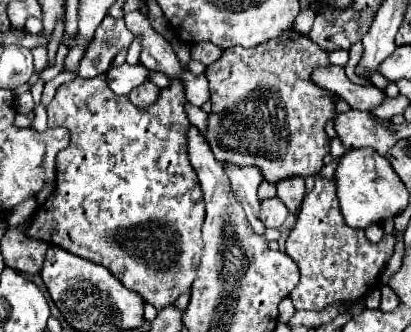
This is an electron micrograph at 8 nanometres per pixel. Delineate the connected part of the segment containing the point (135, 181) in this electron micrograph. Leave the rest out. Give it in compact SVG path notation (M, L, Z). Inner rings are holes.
M98 75L94 79L76 77L74 81L60 85L52 103L48 105L48 127L66 127L70 131L70 145L56 155L56 181L58 181L56 189L52 191L48 201L38 207L38 211L30 223L30 229L26 231L30 237L42 239L48 245L58 245L58 247L62 247L78 257L84 257L84 259L98 263L98 265L104 265L130 291L136 291L146 303L154 305L156 309L164 309L164 307L172 305L178 295L190 291L190 287L196 279L196 267L200 263L200 253L202 253L202 223L204 223L206 211L204 211L204 203L202 203L202 189L200 189L198 177L196 177L194 167L190 165L190 159L188 159L186 135L190 129L190 119L186 115L186 107L184 107L186 103L188 103L188 99L186 99L186 93L184 93L180 79L170 79L170 85L166 89L160 89L158 99L144 109L132 105L126 95L116 95L114 91L110 91L106 75Z

